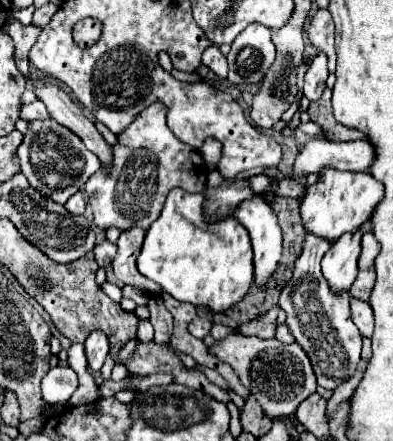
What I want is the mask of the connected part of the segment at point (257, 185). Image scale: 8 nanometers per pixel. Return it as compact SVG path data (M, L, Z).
M254 175L254 177L248 179L248 183L250 183L250 189L252 189L254 193L264 193L264 195L270 195L270 193L272 193L272 189L270 189L270 179L268 179L266 175Z

